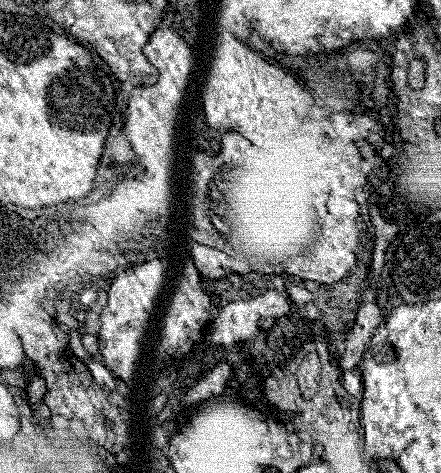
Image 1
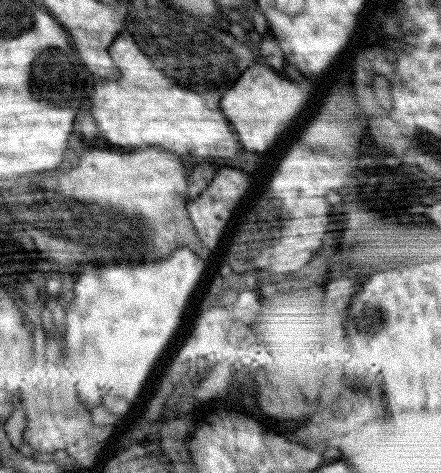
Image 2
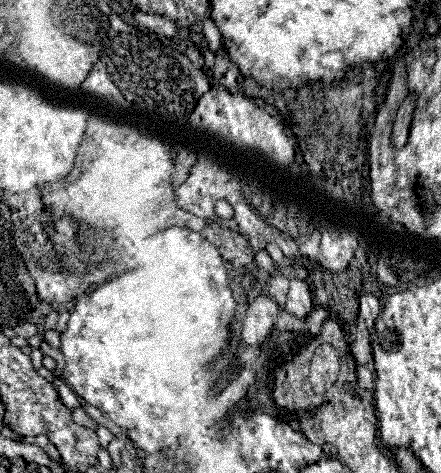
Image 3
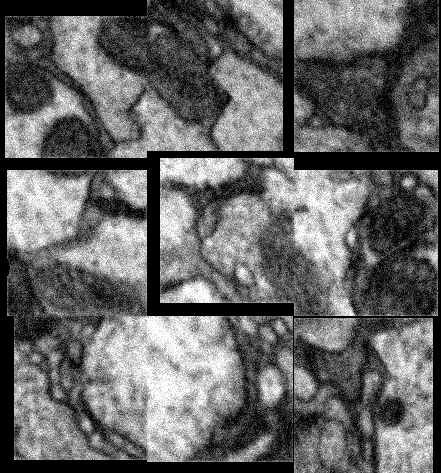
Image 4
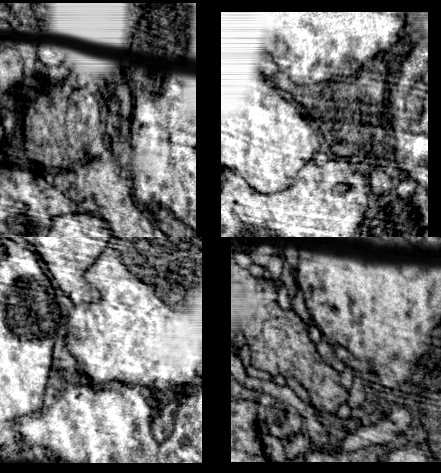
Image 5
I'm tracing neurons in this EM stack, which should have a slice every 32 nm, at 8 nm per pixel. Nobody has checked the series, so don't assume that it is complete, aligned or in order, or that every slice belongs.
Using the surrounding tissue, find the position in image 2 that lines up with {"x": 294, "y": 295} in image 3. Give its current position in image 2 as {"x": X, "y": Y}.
{"x": 243, "y": 304}

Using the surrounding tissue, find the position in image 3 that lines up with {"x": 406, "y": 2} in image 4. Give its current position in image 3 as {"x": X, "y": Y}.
{"x": 401, "y": 0}

